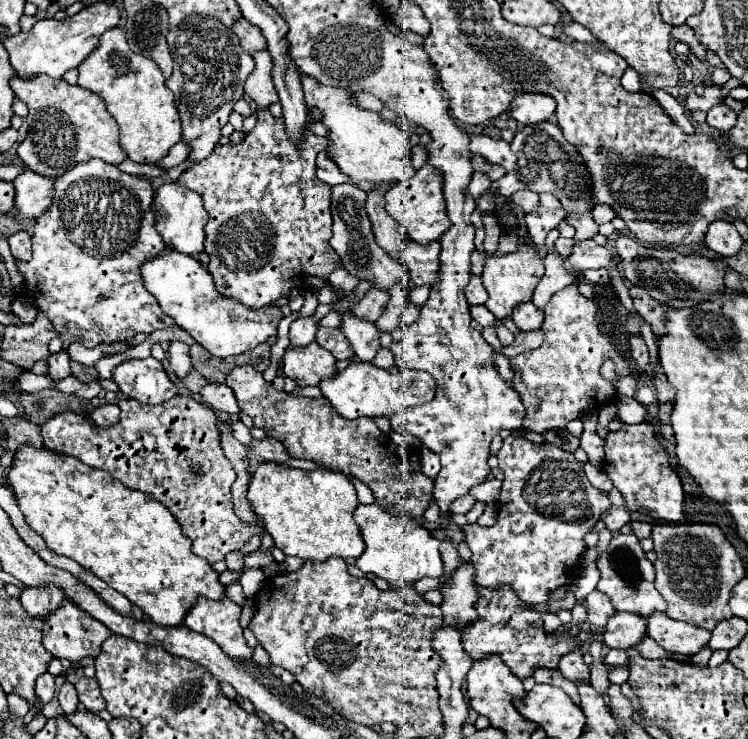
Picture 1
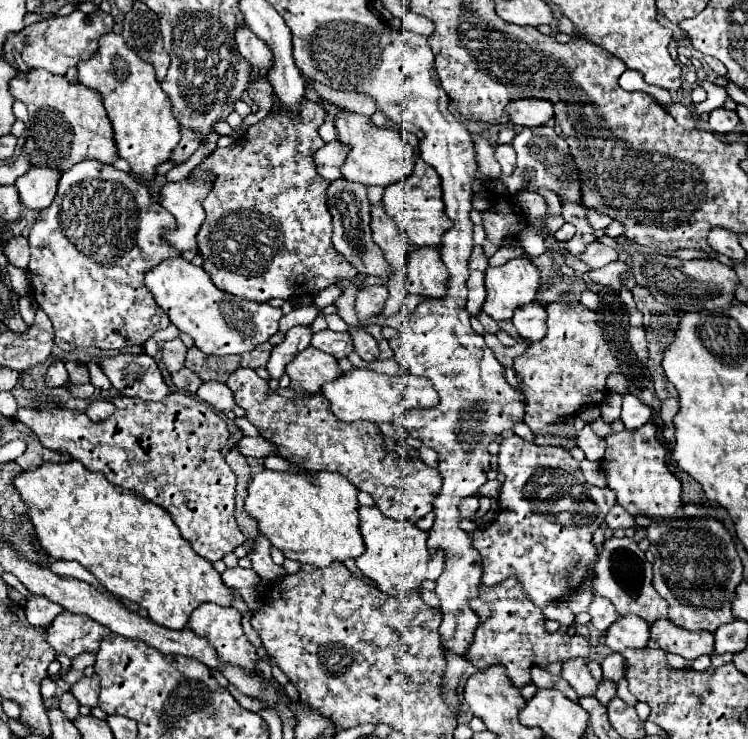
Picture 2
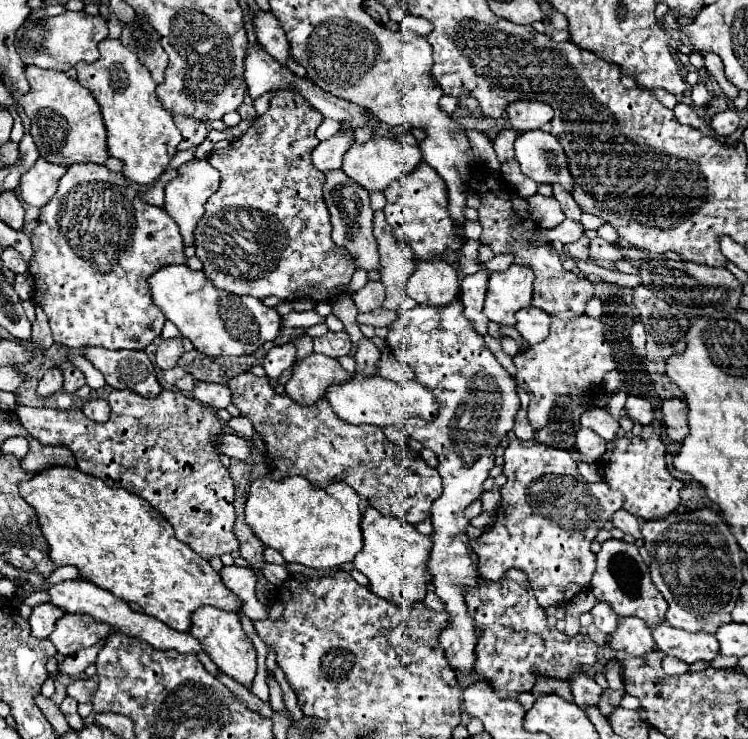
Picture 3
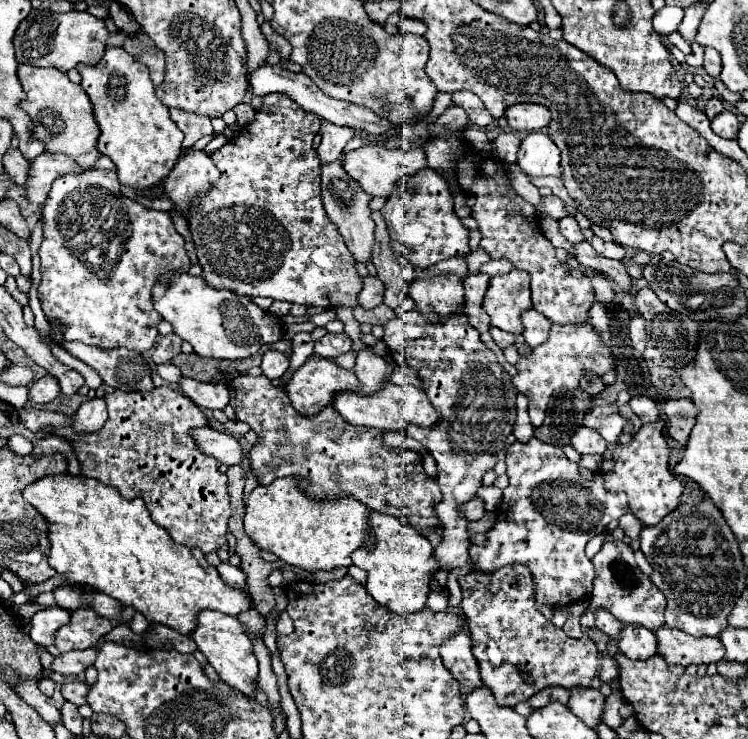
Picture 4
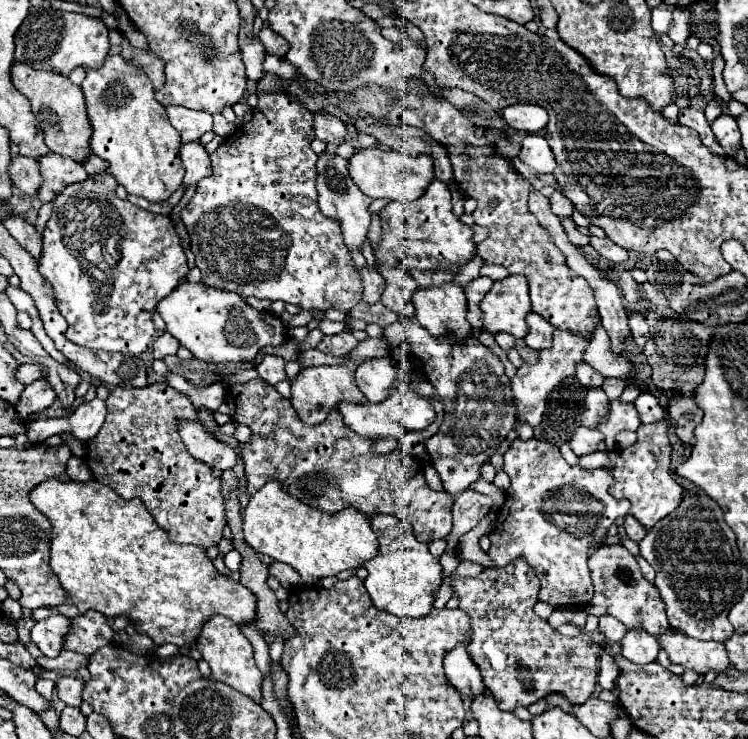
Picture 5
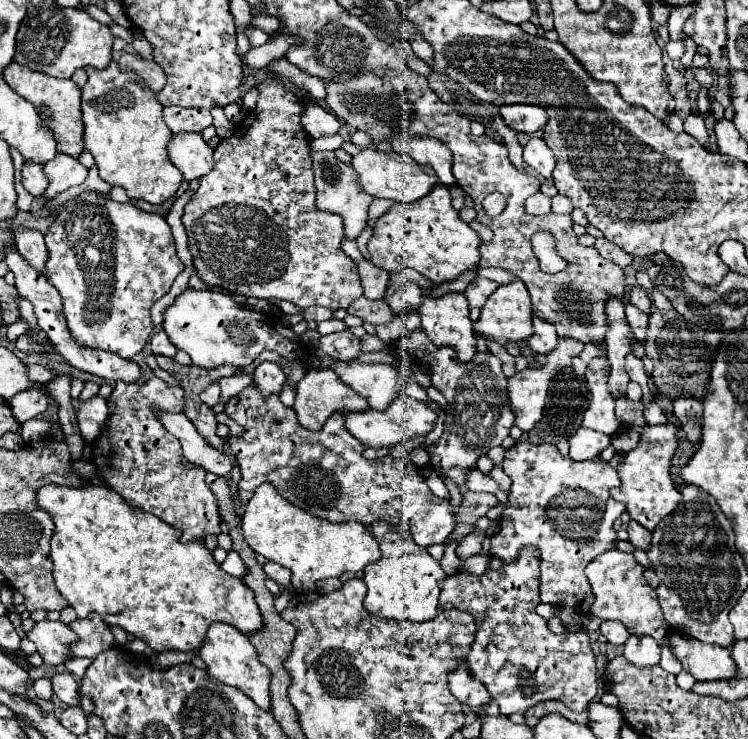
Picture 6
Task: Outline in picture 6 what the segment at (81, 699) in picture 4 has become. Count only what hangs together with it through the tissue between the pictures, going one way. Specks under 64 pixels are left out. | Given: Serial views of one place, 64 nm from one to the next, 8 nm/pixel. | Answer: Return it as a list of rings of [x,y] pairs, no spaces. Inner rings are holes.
[[[68,672],[54,674],[54,676],[50,678],[50,682],[52,682],[54,694],[56,694],[62,702],[66,702],[68,706],[76,706],[76,704],[78,704],[78,700],[80,700],[78,682],[76,682],[76,678],[74,678],[72,674],[68,674]]]

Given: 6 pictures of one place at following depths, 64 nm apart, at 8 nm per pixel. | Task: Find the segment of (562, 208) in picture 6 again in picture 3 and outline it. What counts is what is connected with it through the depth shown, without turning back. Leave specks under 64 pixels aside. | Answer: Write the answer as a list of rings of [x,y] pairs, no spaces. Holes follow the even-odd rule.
[[[540,194],[526,200],[530,204],[530,214],[536,220],[540,228],[554,228],[564,220],[564,214],[560,210],[560,202],[552,198],[544,198]]]

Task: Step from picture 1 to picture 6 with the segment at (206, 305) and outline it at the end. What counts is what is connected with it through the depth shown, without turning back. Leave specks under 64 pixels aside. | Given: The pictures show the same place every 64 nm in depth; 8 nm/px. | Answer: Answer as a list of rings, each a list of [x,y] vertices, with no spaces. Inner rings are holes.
[[[186,290],[176,298],[176,302],[164,314],[164,330],[172,344],[178,350],[184,350],[194,366],[200,368],[218,368],[218,366],[236,366],[244,368],[252,364],[262,350],[272,350],[278,356],[284,356],[284,374],[286,384],[296,390],[296,384],[310,370],[308,362],[302,360],[306,350],[298,334],[282,324],[278,316],[262,314],[248,310],[236,304],[228,294],[212,290]]]

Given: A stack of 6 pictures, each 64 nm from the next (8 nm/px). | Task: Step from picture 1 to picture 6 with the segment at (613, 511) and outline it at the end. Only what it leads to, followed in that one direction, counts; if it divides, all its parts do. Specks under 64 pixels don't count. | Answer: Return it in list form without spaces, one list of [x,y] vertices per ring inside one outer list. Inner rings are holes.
[[[630,520],[628,522],[628,542],[640,550],[648,550],[648,540],[652,540],[652,532],[636,524],[634,520]]]

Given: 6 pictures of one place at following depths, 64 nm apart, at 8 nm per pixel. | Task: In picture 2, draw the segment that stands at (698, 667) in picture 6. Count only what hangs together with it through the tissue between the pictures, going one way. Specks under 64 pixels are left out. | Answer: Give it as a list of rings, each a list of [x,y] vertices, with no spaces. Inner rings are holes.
[[[660,618],[650,626],[652,640],[664,652],[680,654],[686,660],[714,652],[714,636],[710,632],[688,632],[674,626],[668,618]]]

